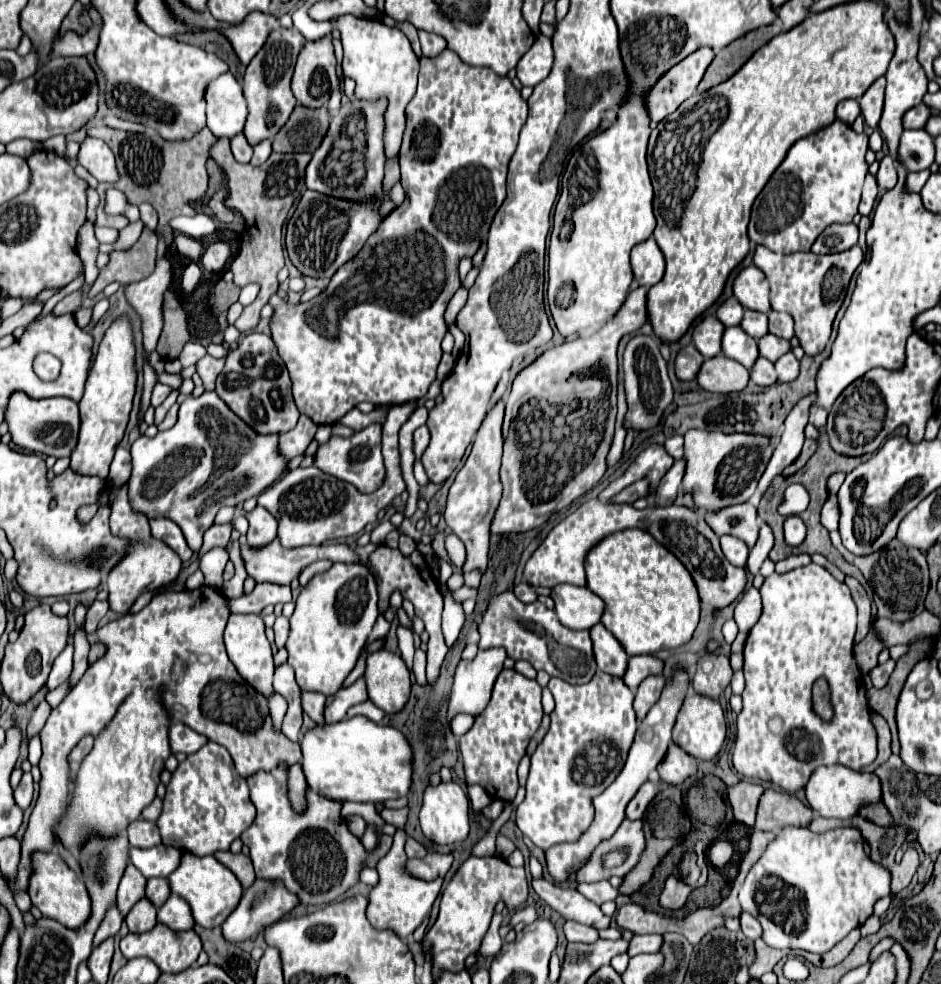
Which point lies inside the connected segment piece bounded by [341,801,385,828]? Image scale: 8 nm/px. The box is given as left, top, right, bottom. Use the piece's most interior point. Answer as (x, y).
(368, 811)

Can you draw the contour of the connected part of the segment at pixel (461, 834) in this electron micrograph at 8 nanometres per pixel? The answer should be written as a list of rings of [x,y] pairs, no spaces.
[[[440,782],[424,790],[420,826],[428,840],[436,844],[462,842],[470,830],[468,796],[458,782]]]

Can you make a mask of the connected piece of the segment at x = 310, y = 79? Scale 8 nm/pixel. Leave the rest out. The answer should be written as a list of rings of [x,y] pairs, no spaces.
[[[330,38],[306,42],[292,76],[292,94],[306,108],[326,106],[340,78],[336,74],[336,58]]]

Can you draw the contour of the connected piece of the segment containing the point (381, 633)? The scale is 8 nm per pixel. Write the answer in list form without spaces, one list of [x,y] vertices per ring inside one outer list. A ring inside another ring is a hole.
[[[383,615],[378,616],[380,620],[377,623],[377,620],[373,626],[372,632],[369,636],[368,643],[372,643],[377,640],[378,637],[385,637],[390,630],[390,623],[384,619]]]

